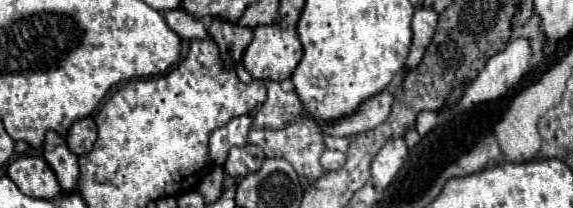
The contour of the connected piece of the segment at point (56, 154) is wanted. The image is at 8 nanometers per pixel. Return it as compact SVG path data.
M56 132L46 134L44 160L54 170L62 190L76 190L76 184L78 184L78 178L80 178L78 156L68 150L66 140L60 134L56 134Z

